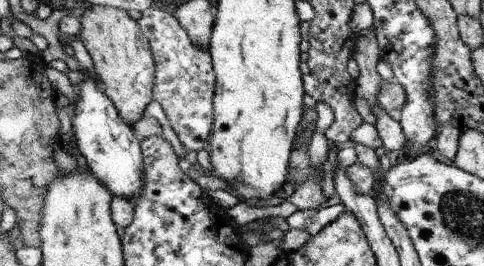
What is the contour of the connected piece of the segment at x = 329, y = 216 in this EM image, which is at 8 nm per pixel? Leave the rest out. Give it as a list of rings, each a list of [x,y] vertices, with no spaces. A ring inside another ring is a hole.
[[[338,203],[329,207],[322,207],[322,209],[318,209],[317,211],[298,210],[287,217],[285,221],[290,229],[304,229],[304,231],[308,231],[313,236],[322,231],[323,227],[332,223],[344,211],[345,207],[341,203]]]

